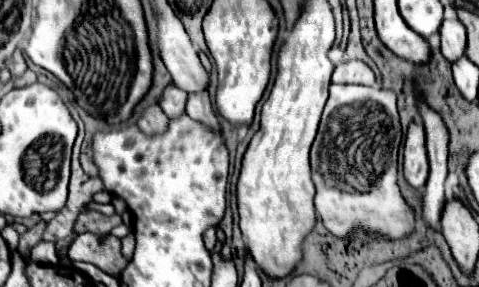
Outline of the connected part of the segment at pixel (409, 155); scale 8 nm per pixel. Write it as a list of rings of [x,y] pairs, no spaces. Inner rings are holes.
[[[420,120],[412,122],[404,144],[404,176],[410,186],[422,188],[428,178],[428,156],[424,126]]]

